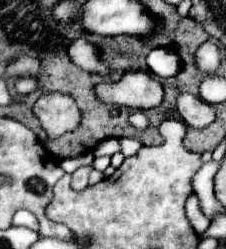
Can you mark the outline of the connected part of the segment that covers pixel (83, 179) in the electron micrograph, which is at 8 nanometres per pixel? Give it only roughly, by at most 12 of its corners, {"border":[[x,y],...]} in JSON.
{"border":[[92,165],[76,169],[72,173],[72,189],[88,187]]}

